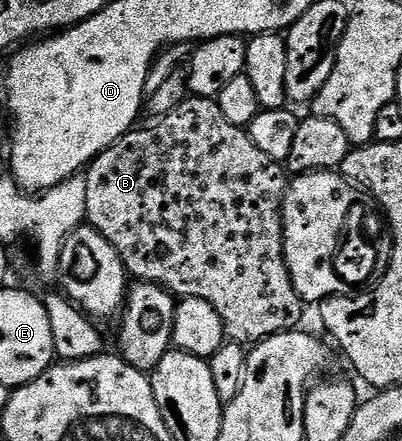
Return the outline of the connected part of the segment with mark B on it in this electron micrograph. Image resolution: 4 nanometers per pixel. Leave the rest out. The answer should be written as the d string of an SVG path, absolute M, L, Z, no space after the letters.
M192 96L184 99L171 113L159 117L155 121L153 128L140 128L126 133L118 142L114 142L108 147L101 156L97 156L91 164L88 165L86 171L83 173L86 178L86 220L91 227L98 230L98 234L102 234L102 238L106 238L106 242L110 242L110 246L114 246L114 250L118 254L118 258L123 262L129 277L135 278L140 282L147 282L150 284L158 284L161 288L165 288L167 292L171 292L173 297L183 298L185 296L193 296L194 298L202 298L202 302L210 302L210 306L214 306L214 310L218 310L218 318L222 318L224 323L225 337L231 343L242 344L245 346L255 346L261 340L268 336L273 336L279 332L291 332L297 327L296 324L300 320L300 315L306 311L305 305L302 303L300 295L294 290L294 282L290 278L290 270L284 261L284 231L282 230L282 202L284 201L284 192L288 189L289 177L286 175L286 168L283 163L274 158L270 158L270 154L262 154L262 150L258 150L258 146L254 146L254 142L248 137L245 129L234 126L230 122L226 122L226 118L222 118L222 110L219 103L215 99L206 96Z

